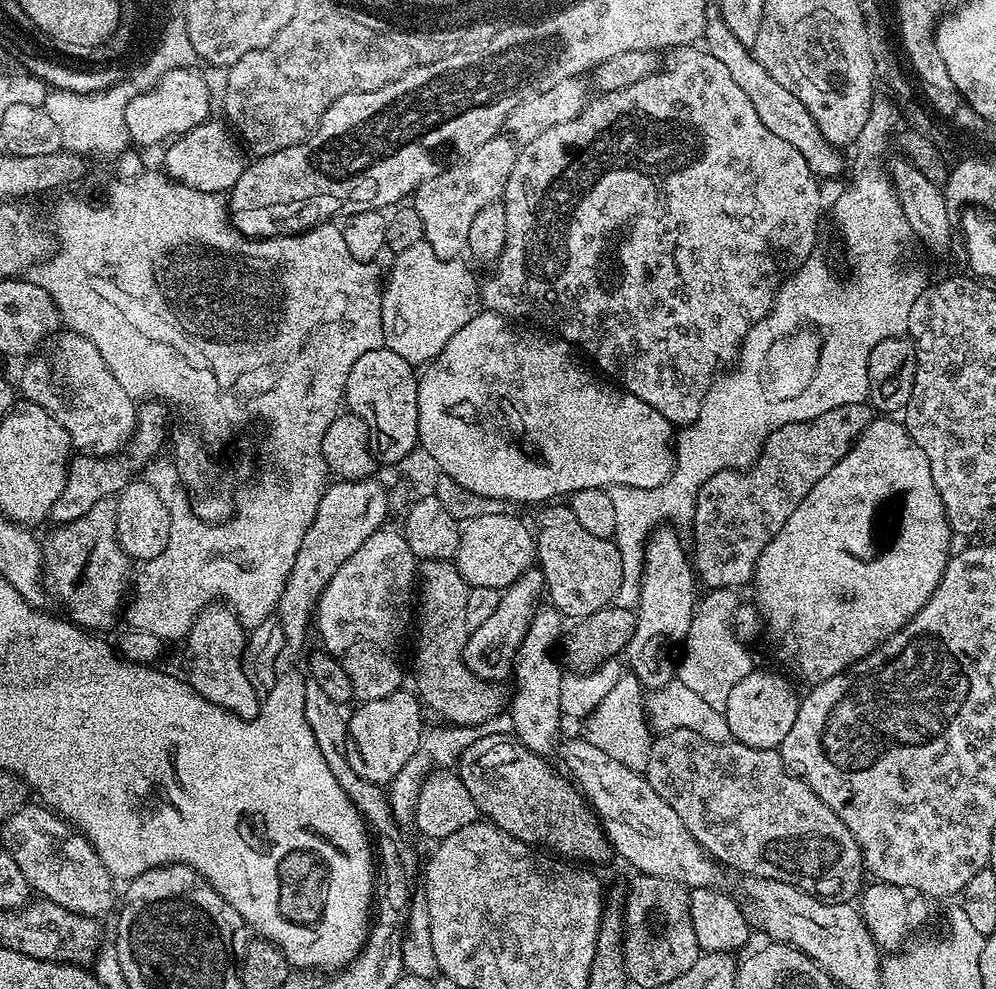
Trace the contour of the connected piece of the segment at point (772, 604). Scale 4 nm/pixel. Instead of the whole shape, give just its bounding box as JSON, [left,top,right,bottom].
[756,418,954,686]

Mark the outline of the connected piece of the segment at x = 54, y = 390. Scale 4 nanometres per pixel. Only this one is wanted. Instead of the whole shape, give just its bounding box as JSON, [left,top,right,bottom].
[20,330,138,457]

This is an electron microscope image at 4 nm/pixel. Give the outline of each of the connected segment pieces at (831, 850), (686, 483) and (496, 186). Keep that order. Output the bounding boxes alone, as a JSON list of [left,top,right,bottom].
[[642,730,866,898],[608,366,813,609],[414,135,517,260]]

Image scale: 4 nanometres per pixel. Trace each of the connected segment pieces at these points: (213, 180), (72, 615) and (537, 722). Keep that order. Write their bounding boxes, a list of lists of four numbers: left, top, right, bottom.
[[167,118,246,193],[42,496,130,630],[510,606,565,757]]

